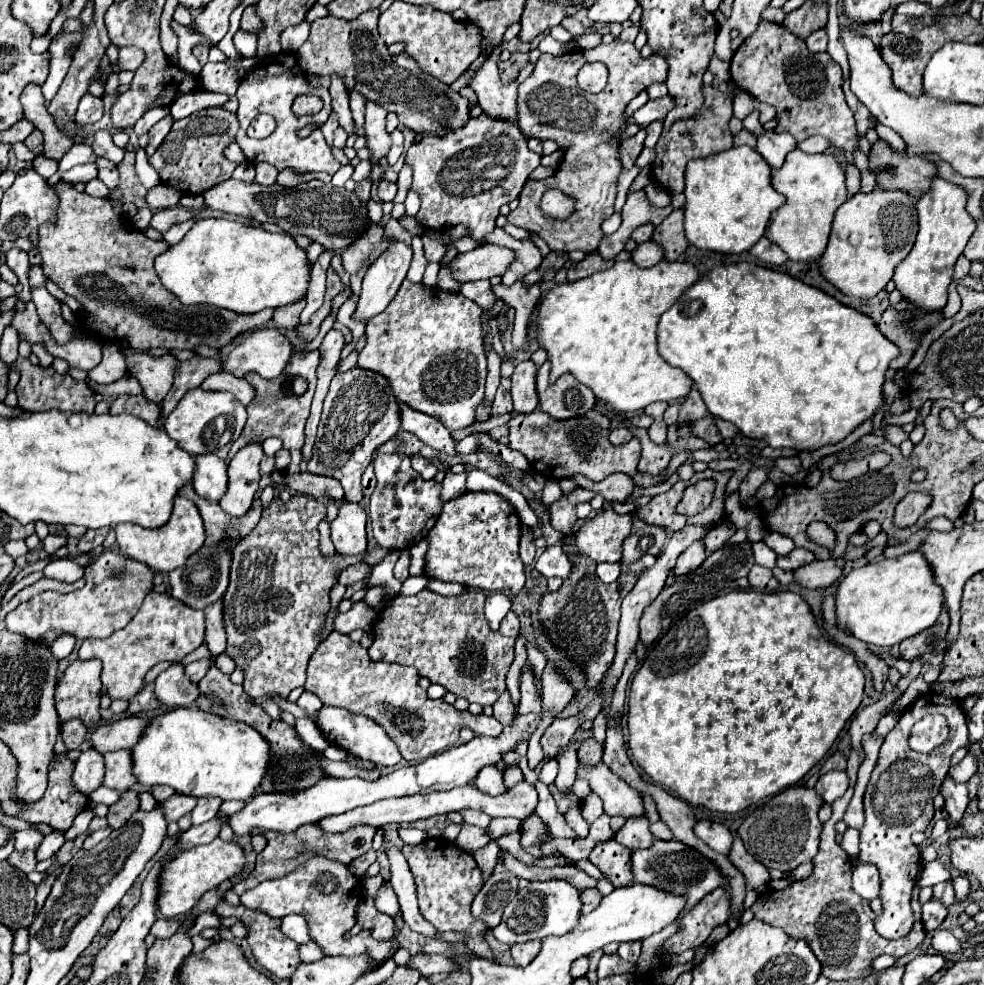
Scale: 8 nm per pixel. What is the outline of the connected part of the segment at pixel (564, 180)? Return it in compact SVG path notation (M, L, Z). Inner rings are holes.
M620 39L610 45L602 43L592 51L582 49L560 57L542 53L532 75L518 87L518 127L526 139L552 139L558 145L568 145L568 151L564 153L564 161L560 163L558 173L546 179L526 181L520 193L520 205L508 215L508 223L536 231L552 251L596 251L600 237L604 237L600 223L614 213L616 179L622 171L622 165L618 161L620 139L614 139L612 135L620 131L620 125L624 127L624 121L620 121L620 117L626 109L626 103L651 84L665 82L666 73L668 63L662 55L654 53L644 59L634 43ZM592 61L602 61L610 73L606 89L596 95L582 91L576 83L576 75L582 63ZM550 187L560 189L564 195L574 197L576 201L574 213L564 221L550 221L550 217L546 217L538 207L544 189Z

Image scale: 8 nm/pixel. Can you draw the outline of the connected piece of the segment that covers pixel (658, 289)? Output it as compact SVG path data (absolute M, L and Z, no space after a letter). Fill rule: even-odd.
M616 261L610 269L598 271L586 279L554 285L540 301L536 317L536 341L548 353L552 365L550 383L564 373L572 373L582 385L590 387L598 399L624 413L642 411L654 401L674 401L660 397L684 399L690 393L692 381L682 369L670 367L658 355L656 325L660 315L672 307L672 301L676 301L676 297L680 297L680 293L684 293L684 289L698 279L700 275L692 263L660 261L654 267L642 269L632 261Z

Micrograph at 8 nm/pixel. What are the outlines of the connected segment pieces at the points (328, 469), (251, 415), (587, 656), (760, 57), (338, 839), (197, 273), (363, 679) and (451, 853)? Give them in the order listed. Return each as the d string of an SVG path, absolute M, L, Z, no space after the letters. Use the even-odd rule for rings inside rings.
M360 367L334 375L324 399L324 411L318 425L314 455L308 461L308 471L336 477L346 491L344 499L360 503L364 497L360 477L372 461L372 453L392 439L398 429L400 409L396 397L392 397L392 391L388 389L388 381L384 381L378 373L368 373Z
M312 351L306 357L294 355L294 363L288 363L278 379L262 379L256 373L250 373L246 377L246 381L256 389L256 401L252 401L252 405L248 405L248 421L244 425L244 431L242 431L240 439L236 439L232 443L230 455L238 453L248 443L254 443L254 441L262 443L268 437L280 437L284 441L286 449L302 449L302 445L304 445L304 425L306 425L306 419L310 415L310 403L312 403L314 389L316 389L318 359L320 359L318 351ZM296 379L306 381L306 391L302 391L302 393L294 391L294 381Z
M574 555L572 571L558 591L548 591L540 597L538 621L548 635L548 641L562 649L566 657L580 665L586 675L586 687L594 689L604 679L616 655L616 633L620 621L622 599L632 591L638 577L628 573L628 583L602 583L596 577L596 563L586 555Z
M760 19L760 27L756 29L756 33L752 33L734 53L730 73L732 73L732 81L738 87L748 91L754 99L764 101L776 109L776 119L780 121L776 127L778 133L790 131L796 141L804 141L810 135L824 135L832 143L832 149L828 149L828 151L842 149L846 155L852 155L852 151L858 149L858 133L856 133L854 117L852 117L852 111L846 105L846 99L842 93L842 77L844 75L842 75L840 65L828 53L810 53L806 43L792 31L784 29L784 25L768 23L768 21Z
M308 823L308 825L302 825L300 829L296 829L292 833L274 833L274 831L264 831L264 829L258 829L258 827L252 829L250 833L252 835L262 833L268 839L268 845L266 845L266 849L262 853L258 853L256 869L252 871L252 875L234 885L234 891L238 895L242 895L246 889L252 889L252 887L256 887L258 883L262 883L266 879L278 879L278 877L284 877L284 875L292 873L298 865L302 865L304 861L308 861L310 857L316 857L316 855L322 855L322 857L340 861L344 865L350 865L354 859L362 857L372 847L376 827L358 825L358 827L352 827L352 829L344 831L344 833L324 833L316 823Z
M198 219L186 237L170 245L168 251L156 257L154 269L162 285L174 293L184 305L208 303L214 307L230 309L234 313L258 313L266 307L284 307L306 295L308 289L308 257L306 251L296 247L294 239L286 233L270 233L262 227L248 227L230 219Z
M336 631L312 653L304 689L318 695L324 705L344 707L378 721L396 741L402 757L412 763L456 745L462 727L470 727L474 733L486 737L498 737L502 733L502 723L496 721L496 717L474 717L456 711L442 699L430 701L426 691L418 687L416 669L400 667L396 663L374 663L360 643L354 643L348 635Z
M444 837L438 839L424 839L418 845L404 845L402 853L408 859L410 871L414 875L416 893L418 893L418 905L420 915L430 921L438 931L456 931L462 933L466 939L464 943L468 949L480 957L494 961L494 953L490 945L486 943L486 929L488 925L480 919L476 919L470 911L470 905L476 897L476 893L482 889L482 873L476 869L476 861L470 853L456 847L452 841L446 841Z

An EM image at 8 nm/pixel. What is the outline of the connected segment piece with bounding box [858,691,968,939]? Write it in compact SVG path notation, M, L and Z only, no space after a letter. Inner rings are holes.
M928 691L920 699L916 699L912 705L906 707L896 727L886 735L878 763L872 771L872 777L868 781L866 793L864 793L864 825L860 829L860 859L866 863L874 863L880 869L882 889L882 915L876 917L876 931L886 939L900 939L910 933L914 925L914 913L910 907L912 889L916 885L918 873L920 873L920 851L910 841L910 835L914 831L924 831L934 815L932 801L940 793L940 785L950 769L950 757L956 749L968 745L968 727L966 727L966 715L962 715L962 707L958 699L950 699L942 693ZM932 711L942 711L942 715L948 715L950 723L950 735L942 743L942 747L936 747L932 753L912 753L908 747L908 733L910 727L920 719L922 715L928 715ZM900 759L914 759L920 761L926 767L890 767Z

